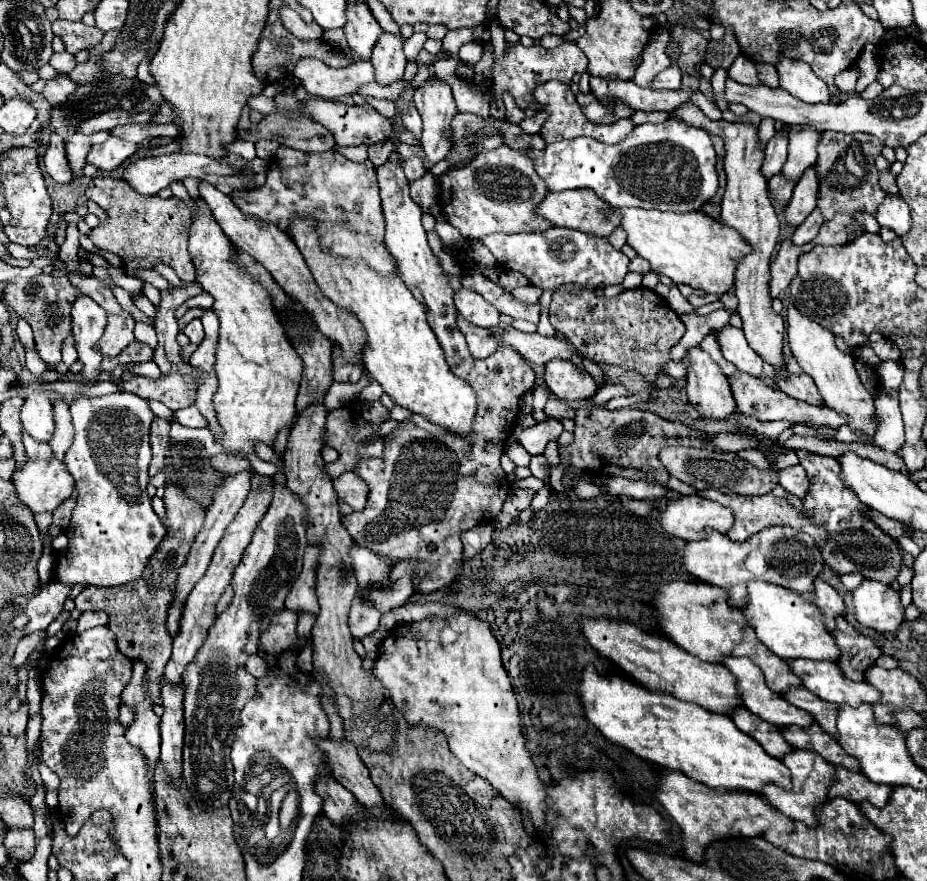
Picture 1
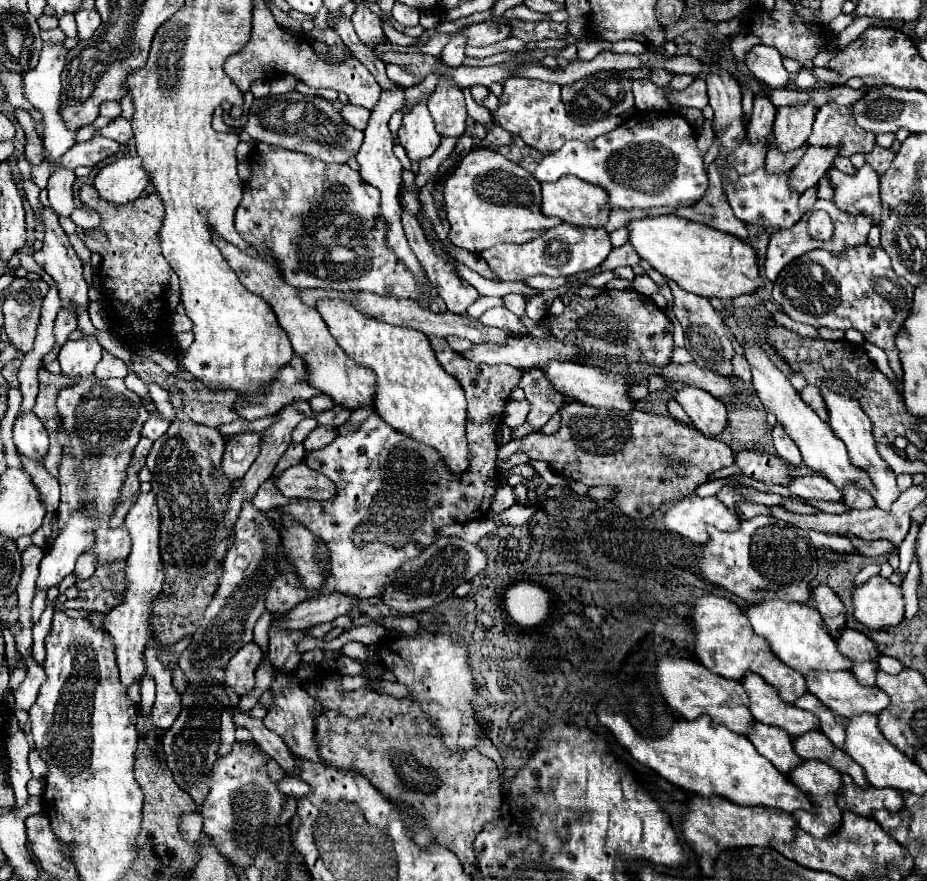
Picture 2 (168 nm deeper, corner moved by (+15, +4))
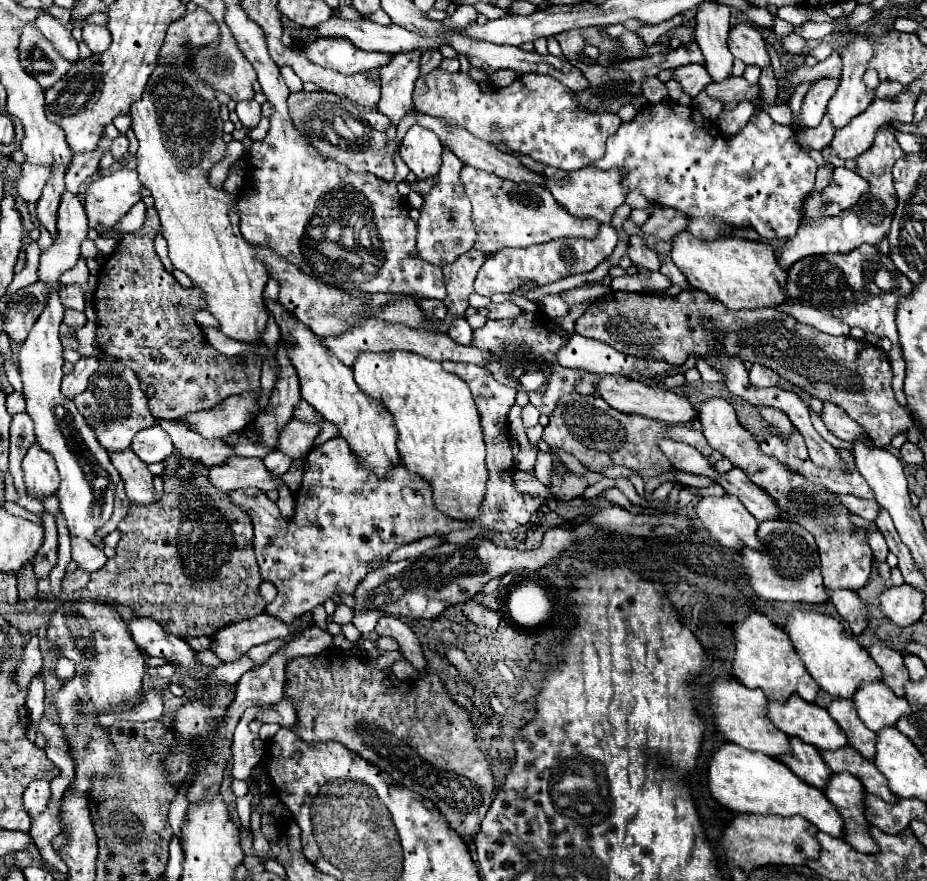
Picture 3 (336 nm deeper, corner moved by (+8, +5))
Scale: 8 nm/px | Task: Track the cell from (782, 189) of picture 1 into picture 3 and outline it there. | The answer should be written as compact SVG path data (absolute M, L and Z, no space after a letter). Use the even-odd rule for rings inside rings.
M822 120L822 124L818 124L816 128L808 128L806 132L800 130L796 132L796 144L804 150L804 152L810 152L810 150L822 150L830 144L832 136L834 136L834 128L832 124L828 124L828 120Z

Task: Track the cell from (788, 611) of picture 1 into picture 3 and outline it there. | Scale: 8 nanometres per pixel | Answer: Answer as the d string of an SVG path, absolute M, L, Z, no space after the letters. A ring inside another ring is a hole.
M792 610L786 616L782 630L788 634L808 674L828 694L836 698L852 698L852 692L856 692L856 684L880 680L880 668L876 668L876 662L838 618L818 614L814 610Z

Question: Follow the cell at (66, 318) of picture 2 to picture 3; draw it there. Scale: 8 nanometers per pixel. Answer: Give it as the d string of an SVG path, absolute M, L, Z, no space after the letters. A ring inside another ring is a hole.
M76 284L64 286L58 294L60 294L60 300L62 300L64 308L72 308L72 310L84 312L84 294L82 294L80 286L76 286Z

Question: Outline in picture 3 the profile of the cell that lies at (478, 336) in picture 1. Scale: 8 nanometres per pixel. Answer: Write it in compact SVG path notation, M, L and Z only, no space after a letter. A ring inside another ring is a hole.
M456 318L448 330L448 336L452 340L456 340L458 344L470 344L472 342L472 328L466 322L466 318Z

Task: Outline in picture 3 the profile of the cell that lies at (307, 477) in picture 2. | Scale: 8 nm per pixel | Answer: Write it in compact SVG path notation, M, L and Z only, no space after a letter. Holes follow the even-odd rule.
M234 456L222 466L212 466L210 476L212 484L216 484L220 490L258 488L262 492L270 492L286 486L282 476L272 476L260 458Z

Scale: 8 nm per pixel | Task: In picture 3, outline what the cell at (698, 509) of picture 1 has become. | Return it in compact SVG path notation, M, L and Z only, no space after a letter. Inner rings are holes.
M706 496L696 504L696 518L706 532L722 546L738 550L742 546L760 548L756 540L756 518L736 500L736 496Z

